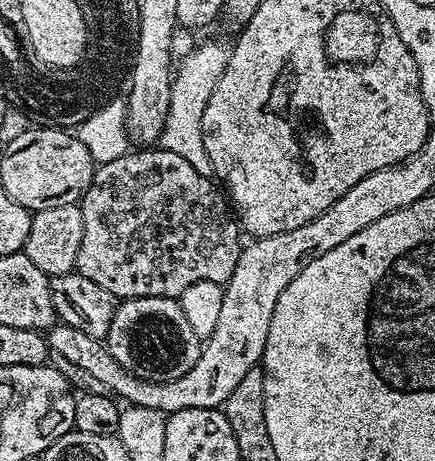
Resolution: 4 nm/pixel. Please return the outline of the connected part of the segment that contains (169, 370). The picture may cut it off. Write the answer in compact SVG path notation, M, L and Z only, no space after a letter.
M129 297L115 307L105 338L109 355L133 375L150 381L181 379L197 363L201 338L189 327L185 311L173 297Z

